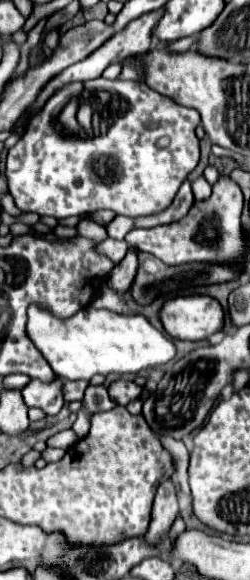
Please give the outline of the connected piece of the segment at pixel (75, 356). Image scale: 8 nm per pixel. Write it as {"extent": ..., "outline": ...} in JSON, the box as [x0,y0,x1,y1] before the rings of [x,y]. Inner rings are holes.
{"extent":[26,304,176,380],"outline":[[[30,304],[26,334],[48,360],[54,374],[68,380],[90,380],[94,374],[138,374],[142,368],[170,362],[176,354],[172,340],[158,332],[144,316],[116,314],[92,306],[82,308],[70,320],[62,320],[48,308]]]}

